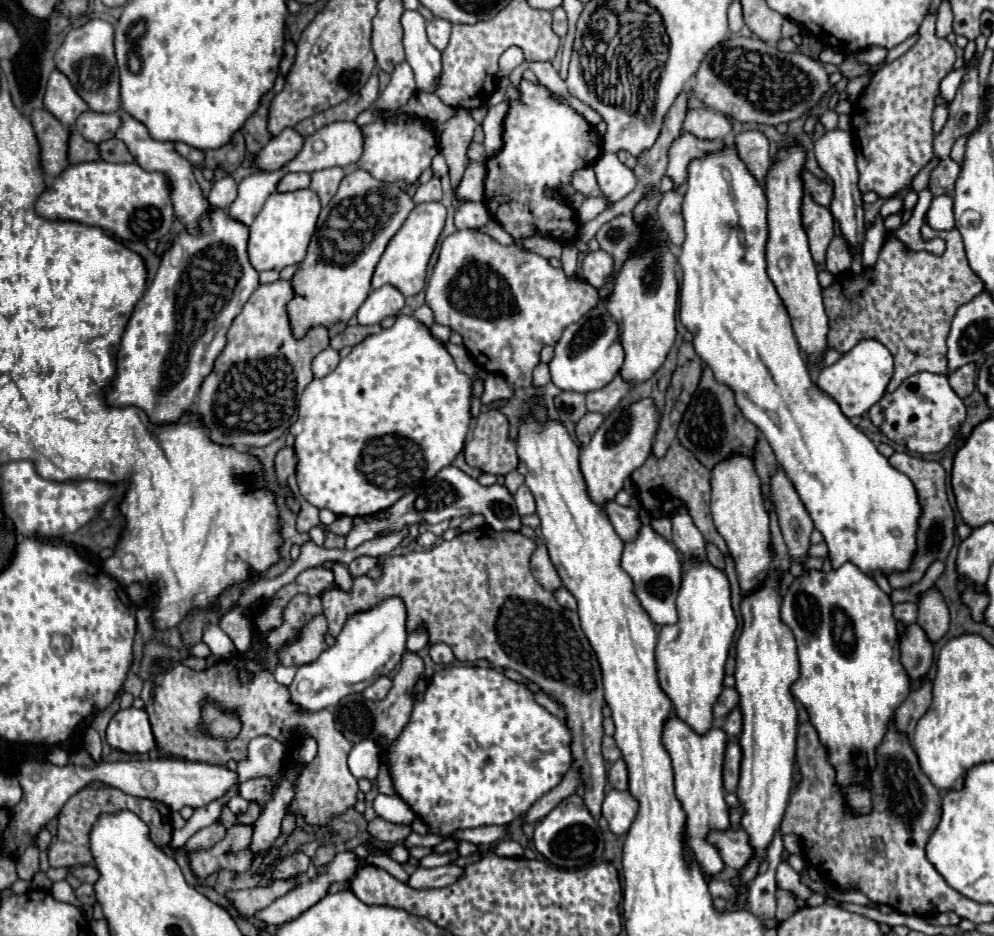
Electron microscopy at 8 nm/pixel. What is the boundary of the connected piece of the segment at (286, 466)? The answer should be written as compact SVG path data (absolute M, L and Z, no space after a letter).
M286 447L282 451L278 451L276 455L276 475L280 479L282 485L286 485L286 477L290 473L296 471L296 455L294 455L294 449Z

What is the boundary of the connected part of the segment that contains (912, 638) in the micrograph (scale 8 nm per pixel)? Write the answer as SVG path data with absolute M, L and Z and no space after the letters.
M916 623L908 625L906 633L902 635L900 651L902 651L902 665L912 681L918 681L928 673L932 665L932 643Z

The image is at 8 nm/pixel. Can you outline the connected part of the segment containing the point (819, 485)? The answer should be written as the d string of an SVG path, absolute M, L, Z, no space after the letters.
M726 147L718 155L708 155L706 159L694 159L690 163L688 187L682 203L686 241L682 245L682 255L678 257L684 273L678 317L692 333L696 353L714 371L716 379L734 391L744 417L750 419L772 445L778 465L794 483L814 527L824 535L832 569L850 561L870 577L874 577L876 571L882 571L886 577L892 575L892 571L908 571L912 551L916 551L916 531L922 515L916 489L912 481L896 471L876 445L842 415L838 403L812 383L792 333L790 317L784 313L782 299L766 275L766 211L764 189L746 171L746 165L740 161L734 147Z

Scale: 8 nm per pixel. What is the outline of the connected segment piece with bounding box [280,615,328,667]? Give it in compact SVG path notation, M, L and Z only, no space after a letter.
M316 615L302 629L300 637L292 645L288 645L280 651L282 665L300 667L304 663L314 663L320 657L320 651L328 649L326 641L324 641L326 635L328 635L328 623L326 623L324 615Z

